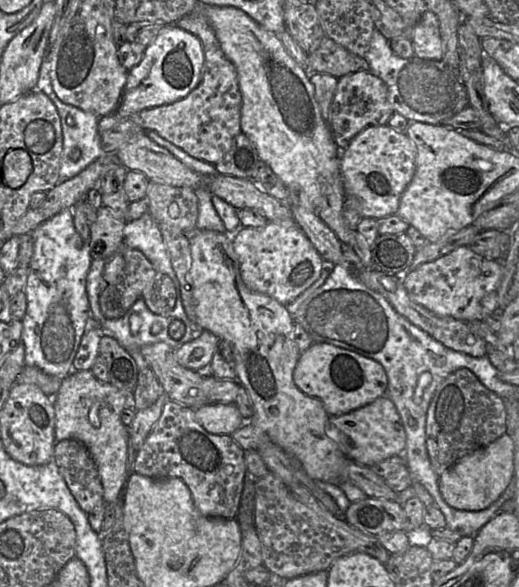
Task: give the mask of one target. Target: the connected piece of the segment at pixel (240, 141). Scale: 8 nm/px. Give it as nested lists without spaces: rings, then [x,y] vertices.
[[[241,131],[233,139],[230,150],[215,164],[218,174],[253,179],[260,158],[250,139]]]

